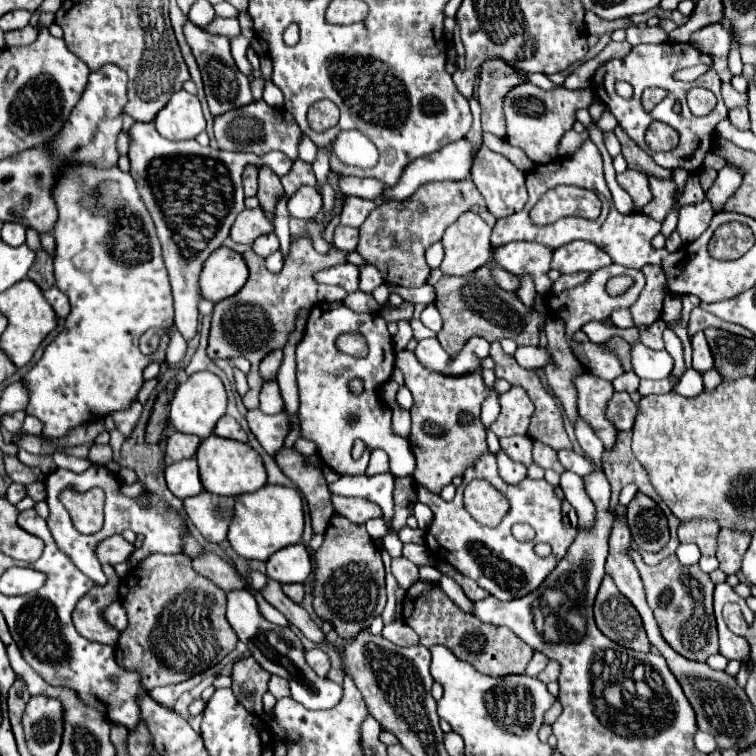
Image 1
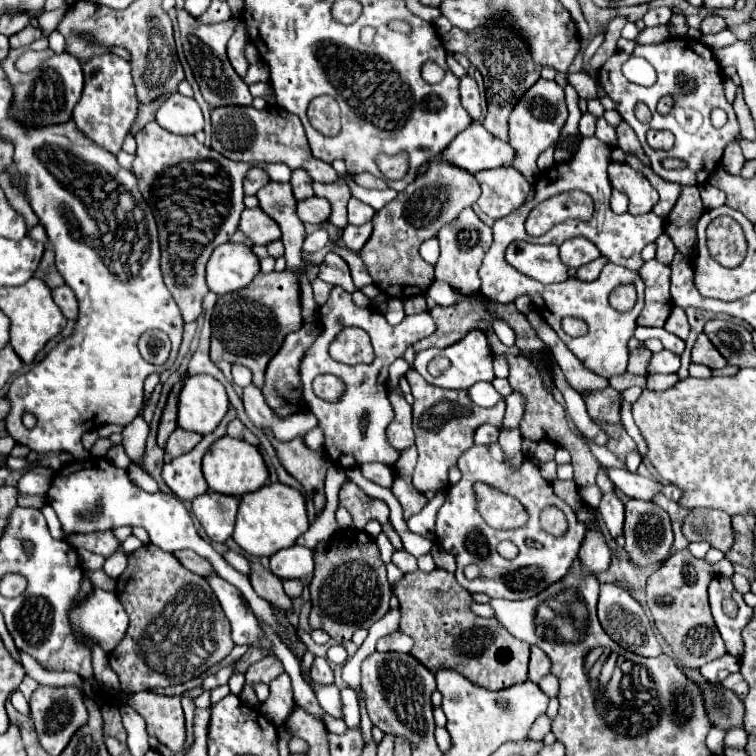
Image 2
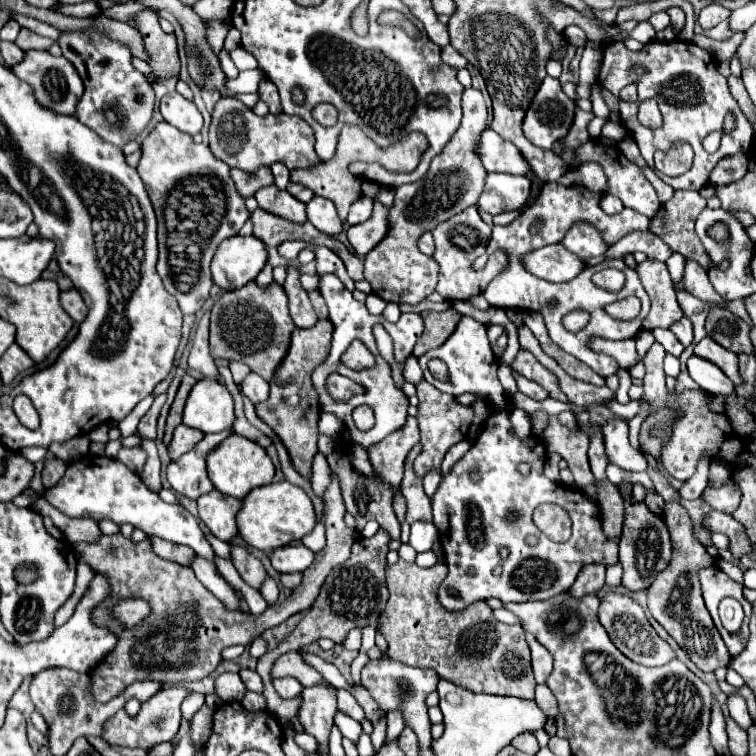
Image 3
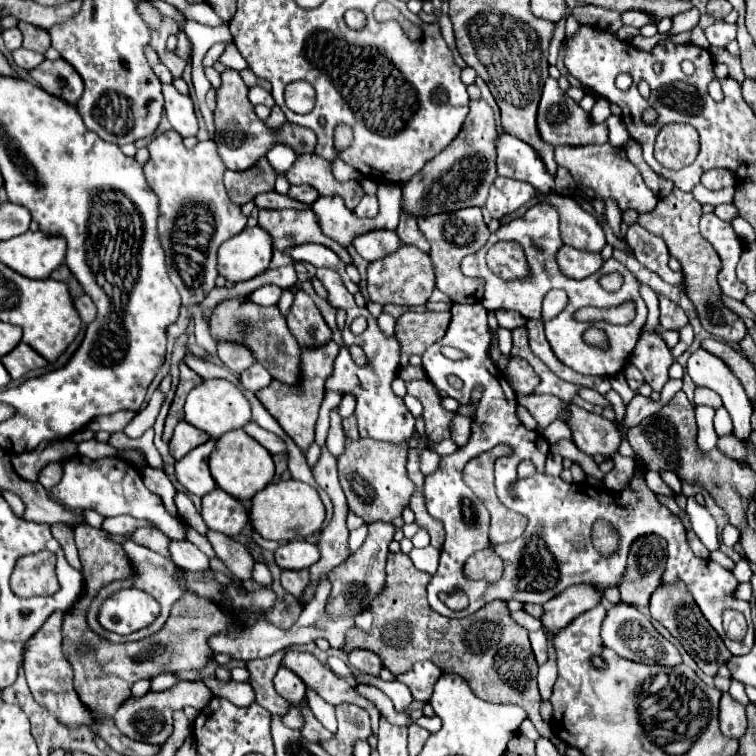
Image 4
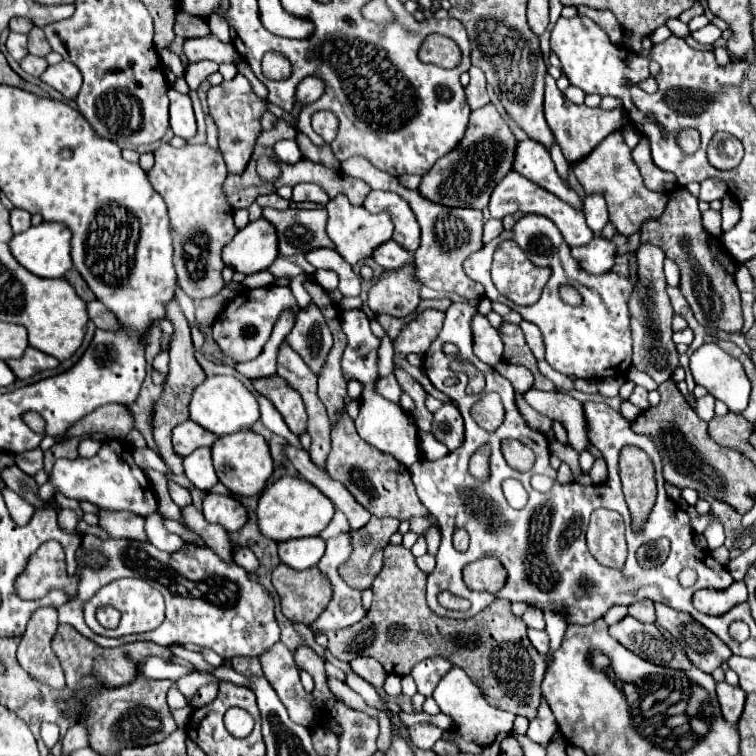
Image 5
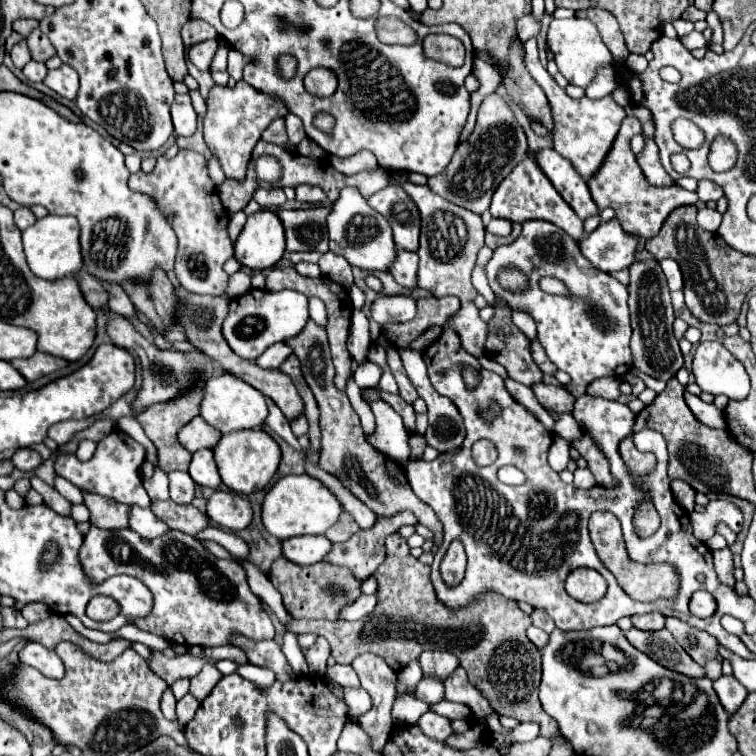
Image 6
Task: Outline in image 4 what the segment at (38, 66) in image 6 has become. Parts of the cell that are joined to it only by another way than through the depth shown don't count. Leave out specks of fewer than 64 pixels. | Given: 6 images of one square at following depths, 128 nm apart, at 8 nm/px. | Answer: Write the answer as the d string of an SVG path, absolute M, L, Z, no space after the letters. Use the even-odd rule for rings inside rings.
M18 48L18 50L12 52L12 60L20 68L24 68L24 70L32 70L32 68L36 68L44 60L44 56L42 54L36 54L36 52L30 52L26 48Z

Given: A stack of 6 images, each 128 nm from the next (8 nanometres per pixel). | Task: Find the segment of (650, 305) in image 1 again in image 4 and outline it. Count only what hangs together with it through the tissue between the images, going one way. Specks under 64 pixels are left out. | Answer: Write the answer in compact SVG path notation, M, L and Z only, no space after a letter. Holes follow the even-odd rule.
M658 294L658 302L660 302L660 325L663 330L680 330L682 326L688 324L688 316L684 314L684 310L668 296Z

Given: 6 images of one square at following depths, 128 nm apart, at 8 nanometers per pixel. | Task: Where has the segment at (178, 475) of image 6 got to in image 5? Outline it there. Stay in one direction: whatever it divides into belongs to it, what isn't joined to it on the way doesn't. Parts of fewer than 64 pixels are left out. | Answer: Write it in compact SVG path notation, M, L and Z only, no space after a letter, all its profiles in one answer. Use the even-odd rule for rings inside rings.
M133 448L132 456L135 463L143 470L147 468L153 468L159 472L168 470L168 466L162 462L162 458L150 448ZM168 482L170 486L170 496L172 500L178 504L178 506L190 506L192 504L192 498L190 498L190 492L184 488L184 486L178 486L174 482Z

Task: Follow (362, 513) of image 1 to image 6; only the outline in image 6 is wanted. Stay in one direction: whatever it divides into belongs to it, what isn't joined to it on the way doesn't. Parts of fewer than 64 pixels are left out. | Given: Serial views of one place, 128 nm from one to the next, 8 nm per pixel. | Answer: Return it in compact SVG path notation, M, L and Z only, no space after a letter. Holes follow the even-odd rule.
M312 318L308 320L308 324L302 328L302 332L298 336L292 336L286 340L286 344L292 348L292 352L300 358L302 364L302 372L304 378L310 386L310 390L314 392L316 400L318 400L318 408L320 408L320 428L322 428L322 450L320 450L320 468L334 474L354 496L358 496L358 500L362 500L376 516L394 516L402 510L410 510L418 522L426 528L432 530L434 534L434 542L436 546L442 544L442 524L436 518L436 514L432 512L432 508L428 508L428 504L424 504L410 488L406 472L402 466L396 466L394 460L390 460L388 456L384 456L382 452L376 452L376 448L372 448L370 444L366 444L364 440L364 432L360 426L360 418L354 412L354 408L348 402L348 396L340 396L340 392L336 392L332 380L334 380L334 366L332 366L332 358L330 358L330 348L328 348L328 338L326 338L326 330L324 326L318 326Z

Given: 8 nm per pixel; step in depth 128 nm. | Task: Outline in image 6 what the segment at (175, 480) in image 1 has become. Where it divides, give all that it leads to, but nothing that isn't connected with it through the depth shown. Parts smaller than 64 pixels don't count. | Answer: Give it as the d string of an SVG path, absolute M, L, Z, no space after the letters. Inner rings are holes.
M198 450L192 456L190 462L190 476L198 486L210 486L210 488L218 488L222 484L218 470L216 470L216 462L212 456L212 450Z

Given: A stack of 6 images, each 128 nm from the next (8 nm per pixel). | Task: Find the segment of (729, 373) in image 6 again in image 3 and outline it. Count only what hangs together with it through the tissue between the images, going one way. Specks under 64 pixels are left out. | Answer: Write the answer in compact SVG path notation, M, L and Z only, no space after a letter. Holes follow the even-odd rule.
M690 356L688 372L694 378L694 382L708 392L734 394L732 380L728 376L724 376L724 372L716 364L710 364L708 360L702 360L698 356Z

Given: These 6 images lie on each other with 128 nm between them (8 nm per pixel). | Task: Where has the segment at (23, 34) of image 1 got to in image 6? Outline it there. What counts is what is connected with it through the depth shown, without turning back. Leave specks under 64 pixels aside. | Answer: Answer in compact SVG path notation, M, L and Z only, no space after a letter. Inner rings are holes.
M36 28L26 40L28 40L28 48L30 48L30 54L32 54L32 60L46 62L48 58L52 58L56 54L52 42L48 40L48 36L44 32L40 32L40 28Z

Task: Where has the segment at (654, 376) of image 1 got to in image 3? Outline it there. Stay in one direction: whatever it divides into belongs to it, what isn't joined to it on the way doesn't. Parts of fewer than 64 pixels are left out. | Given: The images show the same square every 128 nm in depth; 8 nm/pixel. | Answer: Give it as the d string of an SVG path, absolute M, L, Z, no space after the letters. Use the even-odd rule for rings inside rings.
M666 354L666 358L664 358L664 372L666 372L666 376L676 378L678 372L680 372L680 360L676 356L672 356L672 354Z

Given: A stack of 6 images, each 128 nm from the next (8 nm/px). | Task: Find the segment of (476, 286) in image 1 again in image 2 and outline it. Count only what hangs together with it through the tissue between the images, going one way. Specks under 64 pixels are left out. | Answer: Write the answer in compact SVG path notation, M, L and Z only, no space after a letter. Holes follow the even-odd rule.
M474 292L474 294L470 294L470 296L460 294L460 296L466 298L466 300L460 300L460 302L456 302L454 306L434 306L434 308L430 310L432 318L436 320L438 330L436 330L432 336L428 336L428 338L418 340L418 342L414 344L414 350L416 350L416 352L418 352L418 350L424 350L424 348L448 348L448 346L456 344L458 340L462 340L462 338L466 336L466 332L470 332L470 330L488 332L488 330L492 330L494 320L506 322L506 324L516 332L516 346L518 346L518 348L524 348L524 352L542 352L544 342L536 336L534 326L530 324L530 320L528 320L522 312L518 312L514 304L500 304L500 302L494 302L494 300L490 300L488 296L484 296L482 292Z

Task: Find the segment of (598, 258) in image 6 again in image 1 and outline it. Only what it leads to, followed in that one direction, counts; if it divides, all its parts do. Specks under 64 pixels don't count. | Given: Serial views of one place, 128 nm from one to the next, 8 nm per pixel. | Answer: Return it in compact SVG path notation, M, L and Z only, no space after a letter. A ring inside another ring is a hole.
M508 242L492 248L492 260L510 274L536 274L534 282L538 292L550 292L552 282L546 276L550 270L550 258L552 250L536 242Z

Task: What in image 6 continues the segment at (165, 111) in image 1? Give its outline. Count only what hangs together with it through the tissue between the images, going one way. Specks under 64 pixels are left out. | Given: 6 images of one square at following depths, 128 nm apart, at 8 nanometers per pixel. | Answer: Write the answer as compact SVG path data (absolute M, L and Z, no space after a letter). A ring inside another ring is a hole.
M176 94L172 102L172 122L176 136L192 136L196 132L196 110L188 94Z

